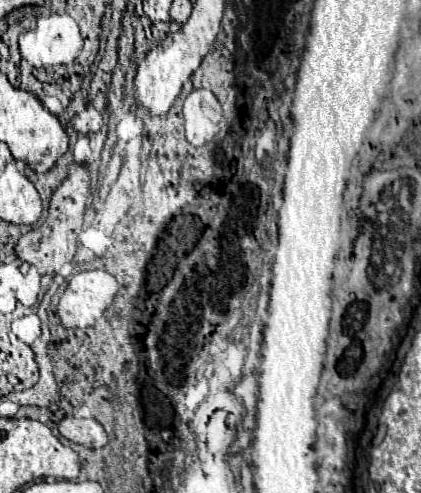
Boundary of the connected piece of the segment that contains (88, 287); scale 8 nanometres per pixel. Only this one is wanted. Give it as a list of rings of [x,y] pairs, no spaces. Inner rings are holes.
[[[104,270],[78,272],[60,298],[58,316],[66,328],[88,328],[112,306],[116,294],[118,282],[112,274]]]

